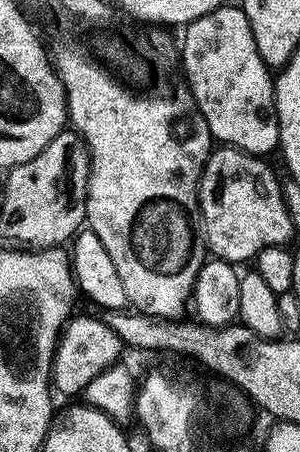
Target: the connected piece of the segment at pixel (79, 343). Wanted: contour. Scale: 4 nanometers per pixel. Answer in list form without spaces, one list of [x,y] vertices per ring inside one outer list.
[[[78,315],[67,319],[62,335],[58,339],[58,348],[54,350],[54,364],[50,370],[52,387],[59,396],[78,395],[85,392],[92,377],[100,377],[111,365],[123,358],[124,345],[120,337],[100,317]]]

